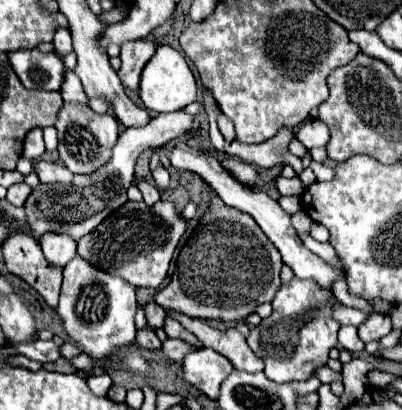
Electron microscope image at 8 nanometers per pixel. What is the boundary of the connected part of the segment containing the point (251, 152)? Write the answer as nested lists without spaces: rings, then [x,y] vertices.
[[[218,113],[218,129],[226,139],[226,153],[232,157],[238,157],[238,159],[242,159],[250,165],[262,167],[262,169],[270,169],[274,165],[290,165],[290,167],[294,167],[294,171],[298,175],[304,169],[302,159],[288,151],[288,145],[292,141],[292,129],[282,129],[282,131],[278,131],[278,135],[274,135],[272,139],[258,143],[258,145],[238,143],[234,139],[234,125],[224,113]]]

